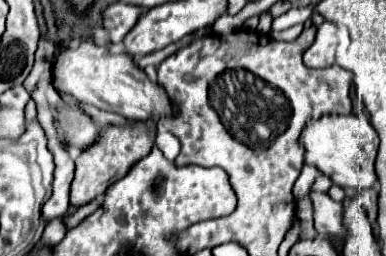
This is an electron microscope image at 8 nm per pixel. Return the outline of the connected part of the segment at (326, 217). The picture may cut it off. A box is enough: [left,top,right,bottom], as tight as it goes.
[307,193,343,239]

